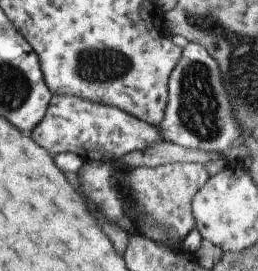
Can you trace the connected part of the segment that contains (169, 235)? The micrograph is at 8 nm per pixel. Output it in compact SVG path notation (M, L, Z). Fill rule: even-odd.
M120 162L115 165L117 178L129 195L131 204L139 213L139 233L144 237L168 245L182 241L192 228L195 219L192 211L193 197L206 185L209 173L205 164L181 162L174 165L146 166L139 168L124 167Z

